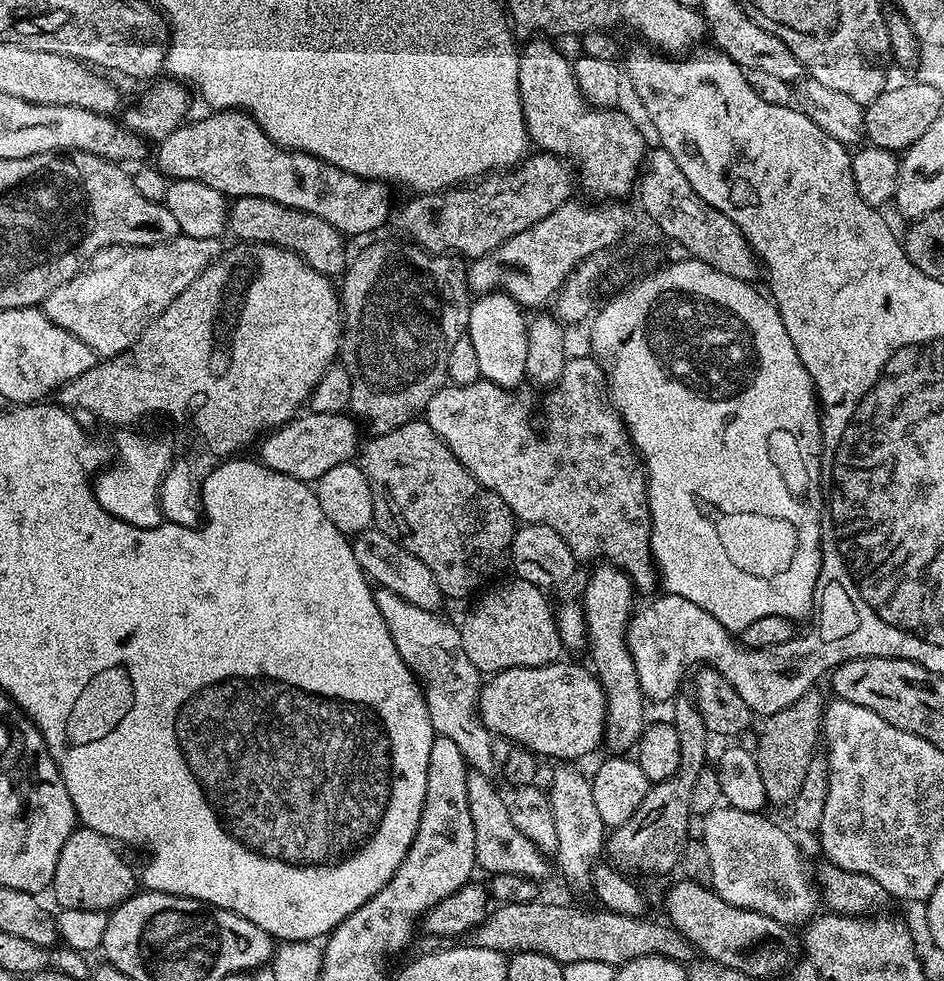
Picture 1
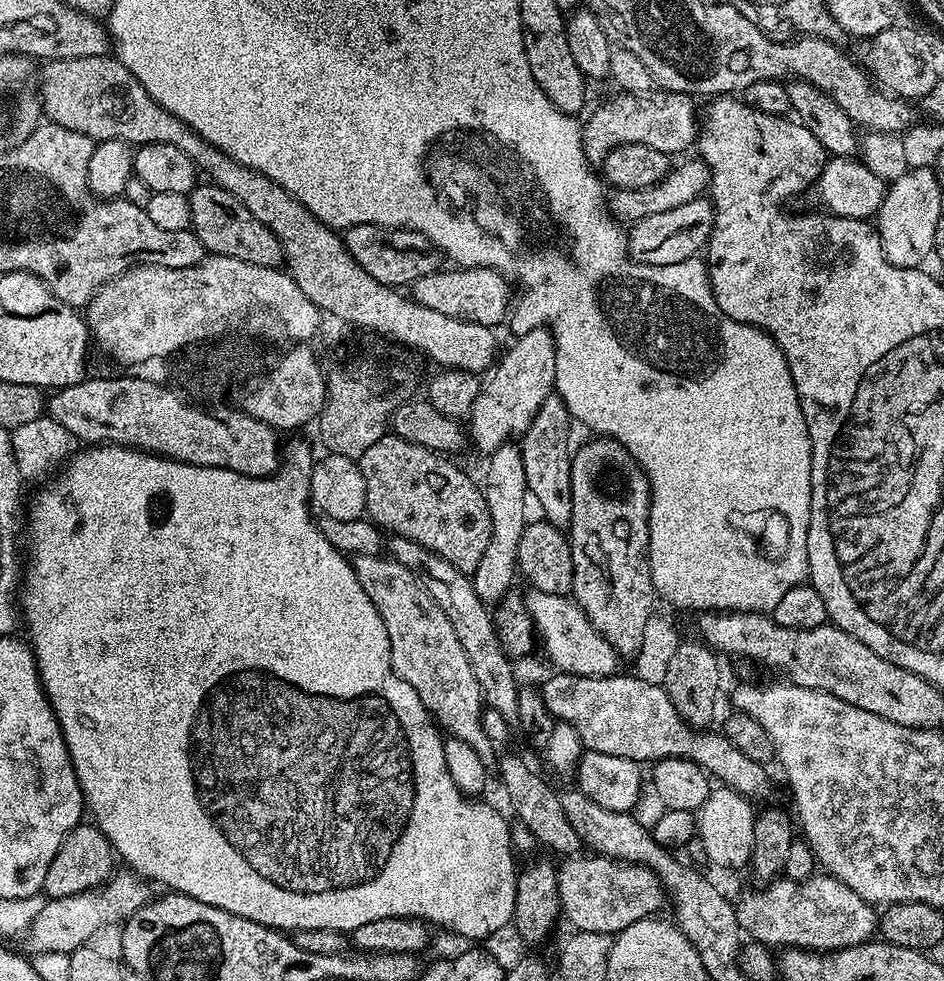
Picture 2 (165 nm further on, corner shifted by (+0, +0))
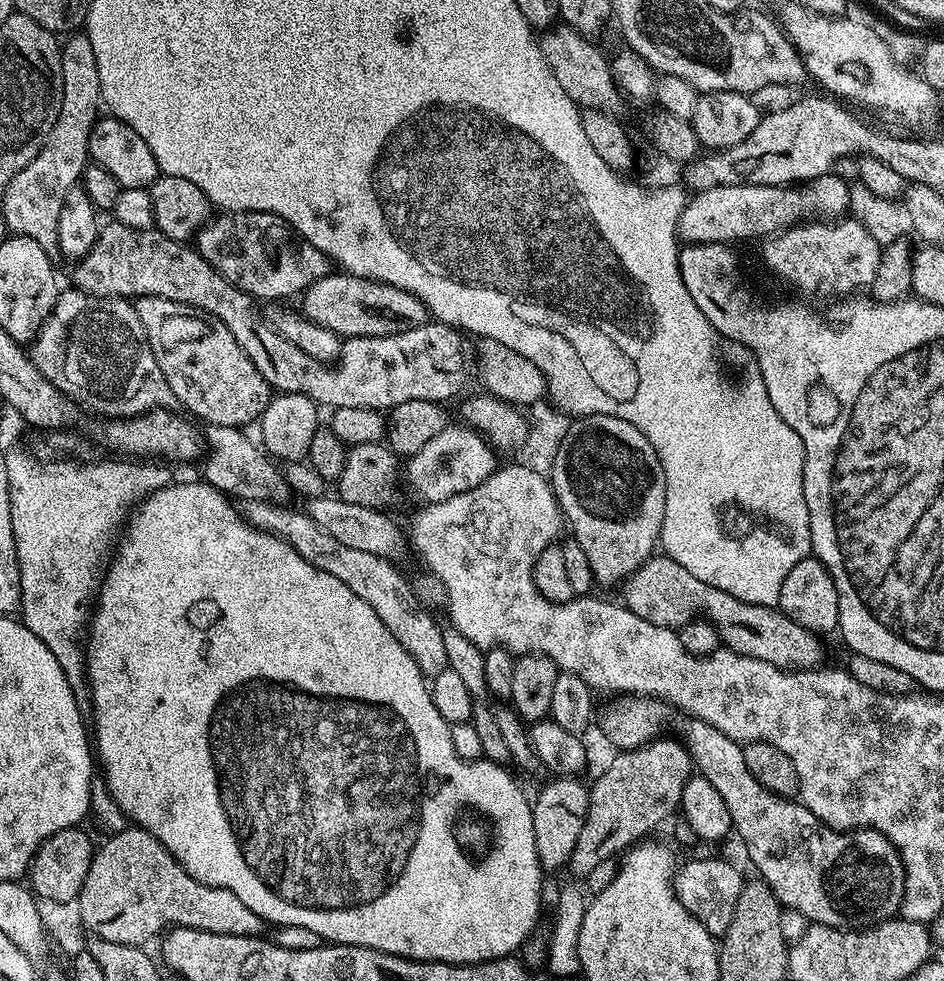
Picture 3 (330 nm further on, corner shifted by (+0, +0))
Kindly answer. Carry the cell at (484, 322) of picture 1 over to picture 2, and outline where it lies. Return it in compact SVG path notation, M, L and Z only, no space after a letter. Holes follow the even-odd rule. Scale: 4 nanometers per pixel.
M512 442L503 444L498 450L489 453L486 472L482 479L482 491L486 498L487 509L490 510L491 538L482 559L472 573L472 584L475 592L487 604L499 603L511 591L511 584L516 579L518 542L521 541L522 530L528 523L525 486L525 470L519 447Z

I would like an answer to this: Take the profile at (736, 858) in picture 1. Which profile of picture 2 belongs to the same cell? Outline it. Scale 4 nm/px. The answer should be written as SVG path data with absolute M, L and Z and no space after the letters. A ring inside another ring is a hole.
M813 874L800 883L777 878L765 888L765 892L748 892L735 901L740 927L753 941L776 950L806 948L823 954L867 944L877 935L877 909L830 875Z

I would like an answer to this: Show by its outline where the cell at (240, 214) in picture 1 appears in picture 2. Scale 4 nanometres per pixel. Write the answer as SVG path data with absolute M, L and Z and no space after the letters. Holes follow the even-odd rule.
M211 182L201 183L187 193L192 226L190 231L202 242L205 253L226 258L238 258L242 262L254 262L254 266L278 268L282 264L282 249L278 238L234 194L222 190Z

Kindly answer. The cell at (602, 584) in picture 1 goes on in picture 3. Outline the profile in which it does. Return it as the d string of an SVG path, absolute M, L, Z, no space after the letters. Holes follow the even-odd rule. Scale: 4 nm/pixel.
M582 416L573 419L565 438L562 440L562 444L558 447L558 454L550 473L550 483L552 485L552 492L556 496L556 501L560 504L560 510L564 513L567 527L569 529L572 527L571 535L578 541L582 546L582 550L586 553L586 559L590 562L593 581L597 585L616 583L616 585L619 585L627 580L630 574L634 574L634 570L638 570L638 566L642 566L649 556L657 551L660 527L664 521L664 511L666 510L666 478L662 470L662 462L658 458L654 446L642 434L642 430L638 430L630 422L626 422L622 418L614 418L613 416Z

